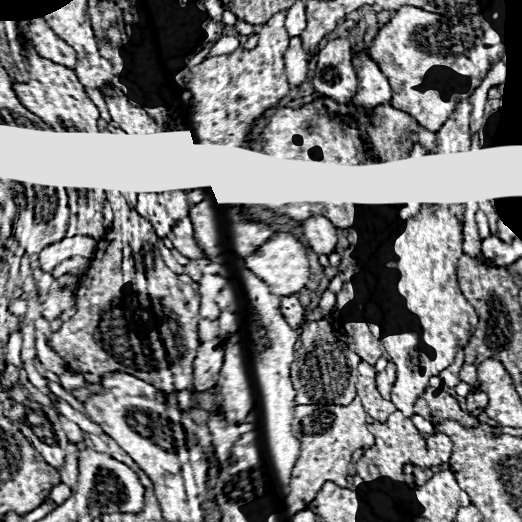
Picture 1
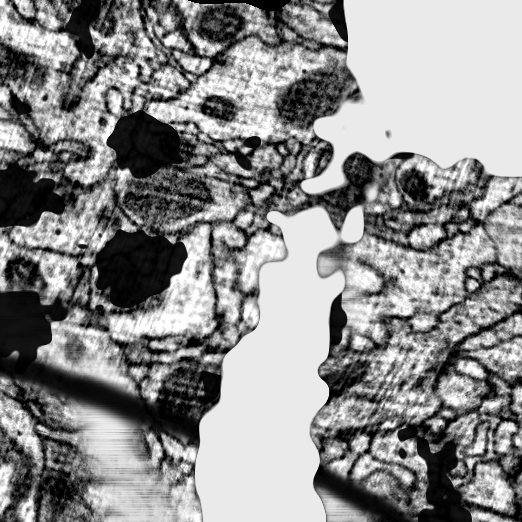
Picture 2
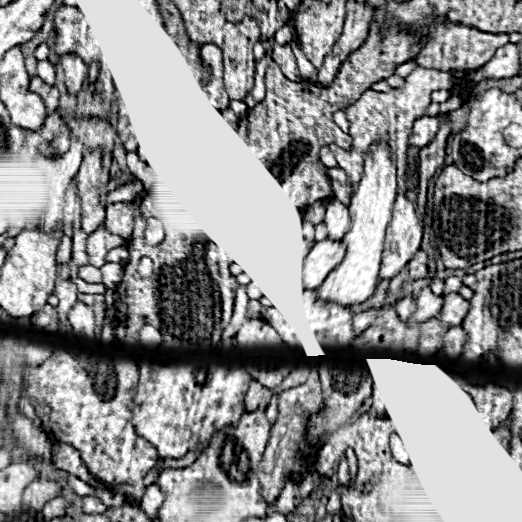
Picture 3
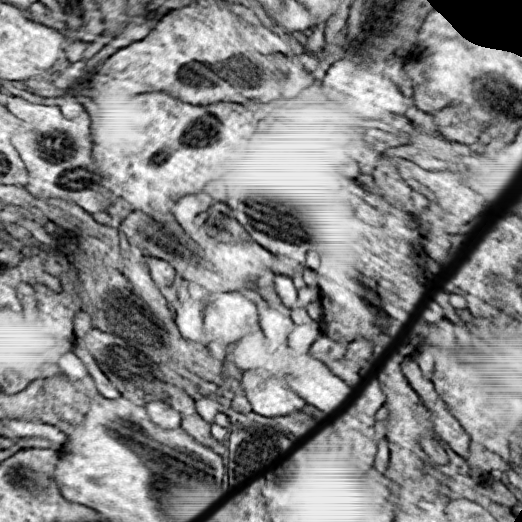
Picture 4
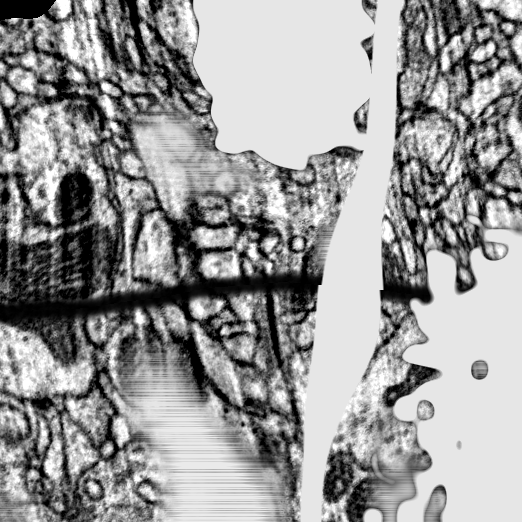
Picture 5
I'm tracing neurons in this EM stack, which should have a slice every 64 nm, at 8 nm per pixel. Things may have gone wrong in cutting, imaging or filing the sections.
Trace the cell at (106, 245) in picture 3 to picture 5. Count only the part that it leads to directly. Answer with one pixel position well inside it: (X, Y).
(447, 233)

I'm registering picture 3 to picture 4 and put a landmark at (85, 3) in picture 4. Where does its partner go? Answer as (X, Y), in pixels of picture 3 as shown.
(45, 517)

